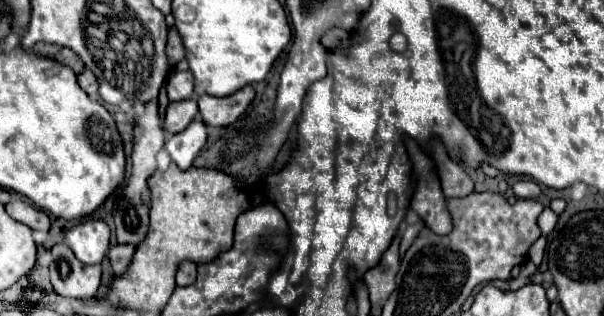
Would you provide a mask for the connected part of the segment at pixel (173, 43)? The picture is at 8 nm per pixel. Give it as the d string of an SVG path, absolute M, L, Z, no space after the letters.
M172 29L170 35L168 35L166 55L168 55L168 65L170 65L170 69L172 69L178 61L184 59L184 45L182 45L182 39L180 39L180 35L178 35L176 29Z

